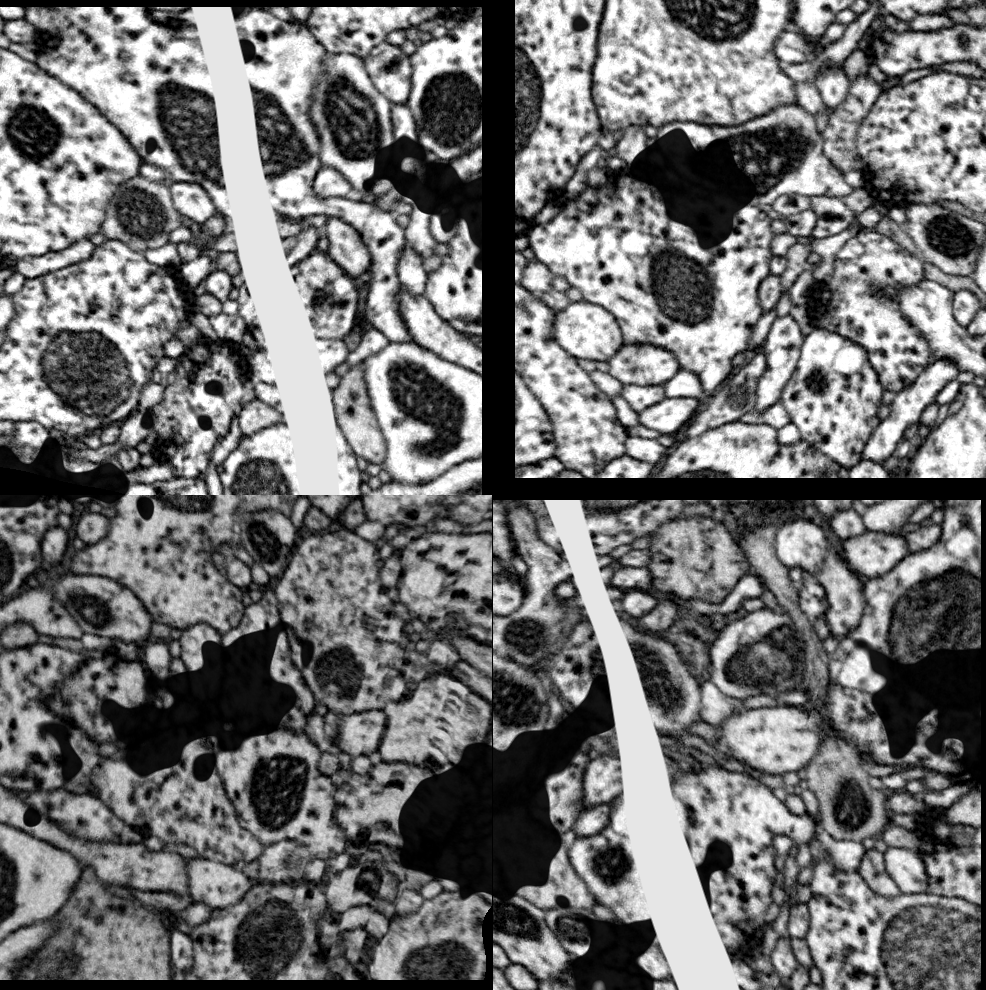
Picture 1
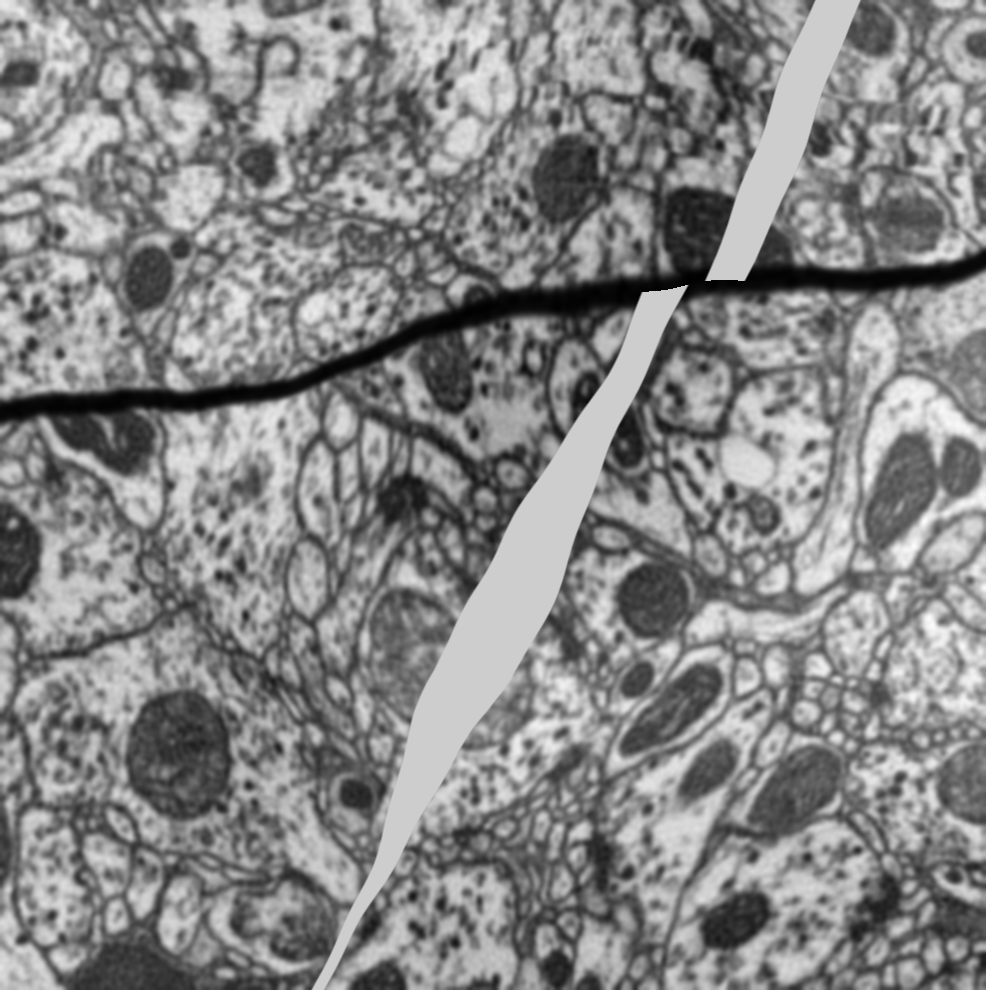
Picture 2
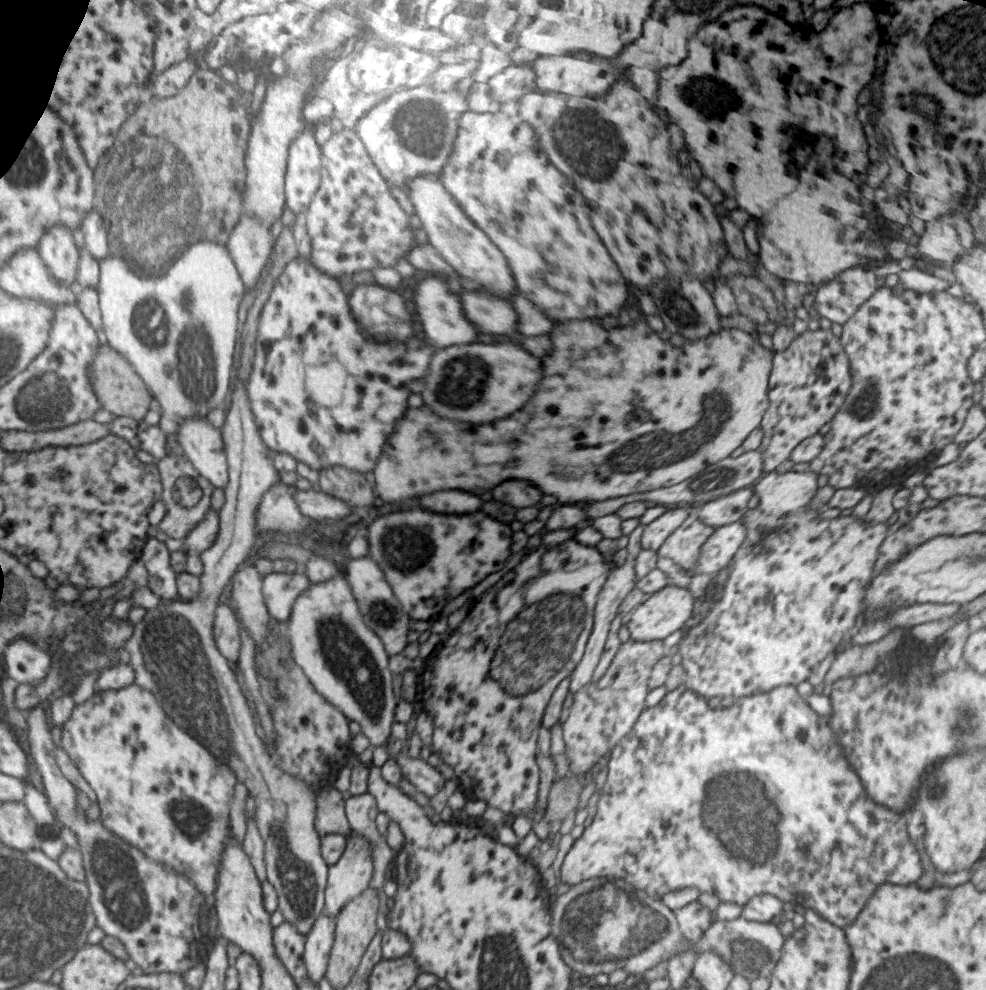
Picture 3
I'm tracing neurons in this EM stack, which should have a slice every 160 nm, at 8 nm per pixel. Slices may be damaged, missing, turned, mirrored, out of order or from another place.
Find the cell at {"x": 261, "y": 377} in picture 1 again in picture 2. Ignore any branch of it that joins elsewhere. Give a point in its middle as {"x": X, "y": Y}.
{"x": 901, "y": 592}

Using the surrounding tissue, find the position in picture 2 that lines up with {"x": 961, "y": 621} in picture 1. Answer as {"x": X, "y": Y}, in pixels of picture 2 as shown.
{"x": 163, "y": 750}

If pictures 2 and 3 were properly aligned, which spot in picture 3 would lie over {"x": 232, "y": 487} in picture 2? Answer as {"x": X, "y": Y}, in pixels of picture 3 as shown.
{"x": 786, "y": 573}

